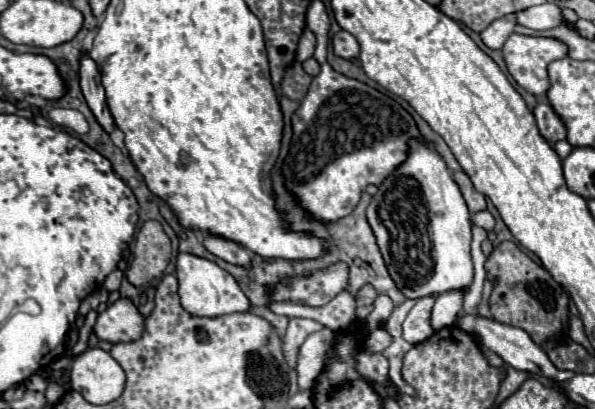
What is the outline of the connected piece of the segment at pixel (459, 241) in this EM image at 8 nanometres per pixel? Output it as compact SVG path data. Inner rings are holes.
M412 138L408 142L406 160L382 182L376 196L368 206L368 222L378 238L380 252L392 274L396 286L406 298L422 298L430 294L442 294L446 290L468 290L472 284L472 256L470 256L470 212L460 194L458 184L452 180L452 174L444 158L430 148L424 140Z

